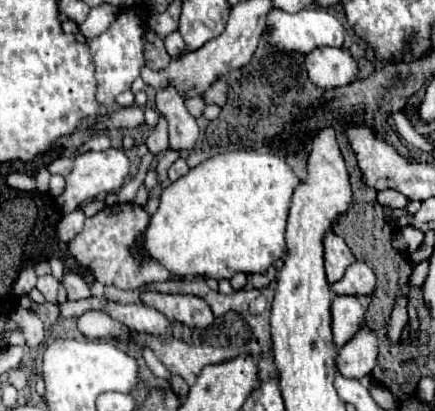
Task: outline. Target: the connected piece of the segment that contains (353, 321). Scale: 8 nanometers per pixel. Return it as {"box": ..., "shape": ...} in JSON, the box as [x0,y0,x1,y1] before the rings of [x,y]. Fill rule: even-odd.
{"box":[332,296,364,348],"shape":[[[334,296],[332,300],[332,334],[334,344],[342,348],[362,326],[364,308],[356,296]]]}

